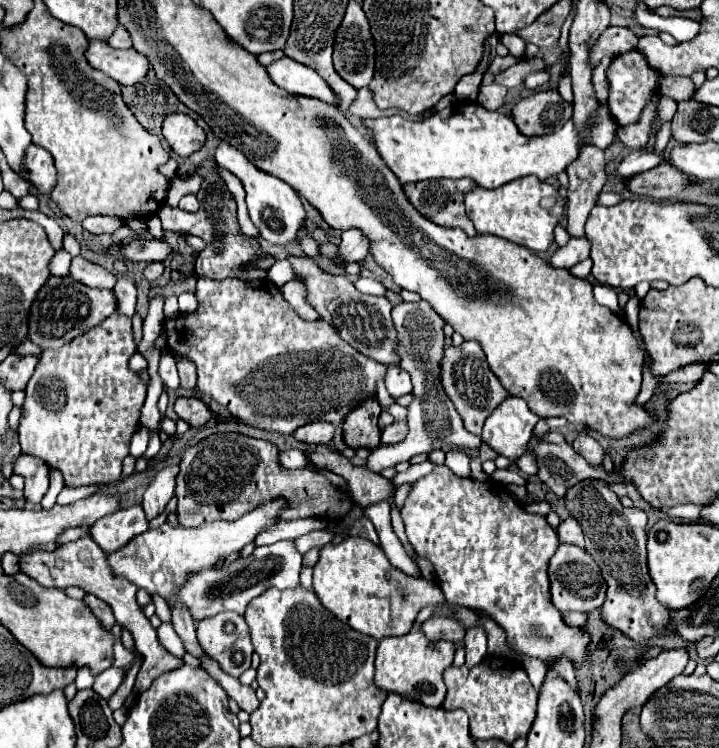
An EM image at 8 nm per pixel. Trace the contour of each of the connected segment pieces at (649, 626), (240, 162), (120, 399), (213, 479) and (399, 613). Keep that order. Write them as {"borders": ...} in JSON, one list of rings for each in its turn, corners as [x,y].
{"borders":[[[[583,480],[581,484],[569,488],[563,500],[569,514],[581,524],[585,550],[601,566],[601,574],[607,582],[603,620],[639,644],[653,640],[659,630],[665,628],[671,610],[655,600],[655,584],[649,578],[645,552],[647,514],[639,508],[625,508],[603,480]]],[[[221,142],[221,146],[217,148],[217,154],[215,154],[215,160],[219,166],[227,168],[229,172],[233,172],[243,182],[245,192],[247,192],[249,216],[251,216],[253,224],[259,228],[259,238],[263,238],[275,246],[285,246],[289,242],[295,242],[303,222],[307,220],[303,200],[297,194],[297,190],[293,186],[285,184],[283,180],[269,176],[267,172],[261,172],[257,166],[253,166],[247,160],[247,156],[243,152],[231,148],[227,142]]],[[[113,314],[97,328],[91,328],[77,340],[71,340],[59,350],[45,350],[31,376],[25,392],[25,404],[19,420],[19,442],[25,454],[41,458],[49,468],[63,474],[65,488],[79,488],[87,484],[111,484],[121,476],[121,462],[129,454],[129,440],[139,428],[139,414],[145,402],[147,386],[129,368],[129,358],[135,352],[131,334],[131,320]]],[[[237,432],[211,434],[203,438],[185,450],[179,468],[175,494],[179,500],[177,516],[181,526],[201,526],[203,522],[213,520],[237,520],[277,496],[283,496],[289,502],[289,508],[283,512],[285,520],[309,516],[341,520],[353,506],[349,496],[333,488],[321,474],[281,468],[279,448],[275,444]]],[[[347,536],[339,544],[327,544],[321,548],[319,560],[313,568],[313,590],[321,600],[321,604],[329,612],[333,612],[341,622],[349,624],[353,630],[361,634],[373,636],[375,640],[385,636],[407,634],[419,610],[425,606],[433,606],[433,608],[449,606],[453,612],[451,614],[453,620],[461,622],[467,630],[473,628],[473,624],[481,624],[481,628],[485,628],[489,636],[489,646],[493,646],[489,650],[493,654],[507,656],[507,650],[509,650],[509,646],[505,644],[505,632],[501,632],[501,628],[493,620],[481,616],[475,610],[447,604],[447,600],[441,596],[441,590],[437,588],[435,582],[425,580],[422,576],[418,578],[409,576],[397,570],[395,566],[391,566],[381,546],[361,536]]]]}

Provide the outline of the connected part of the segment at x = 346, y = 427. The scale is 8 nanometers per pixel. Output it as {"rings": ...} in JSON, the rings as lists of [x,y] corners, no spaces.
{"rings":[[[367,400],[355,408],[343,422],[343,440],[349,448],[369,448],[375,450],[381,444],[381,432],[377,426],[381,414],[379,402]]]}

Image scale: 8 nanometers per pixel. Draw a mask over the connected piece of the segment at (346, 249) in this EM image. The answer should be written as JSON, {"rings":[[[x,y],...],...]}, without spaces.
{"rings":[[[349,228],[341,234],[339,252],[347,262],[357,262],[369,256],[369,240],[359,228]]]}

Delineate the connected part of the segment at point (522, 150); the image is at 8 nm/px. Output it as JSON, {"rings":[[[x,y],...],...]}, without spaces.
{"rings":[[[463,102],[441,112],[433,112],[421,122],[405,120],[401,116],[367,120],[367,130],[375,140],[377,152],[401,184],[429,178],[471,178],[483,188],[499,188],[529,174],[539,180],[559,176],[573,160],[577,160],[583,144],[607,150],[617,136],[617,126],[609,118],[605,104],[599,104],[583,126],[583,132],[579,132],[573,120],[569,120],[555,134],[525,136],[509,114],[489,112],[479,104]]]}

